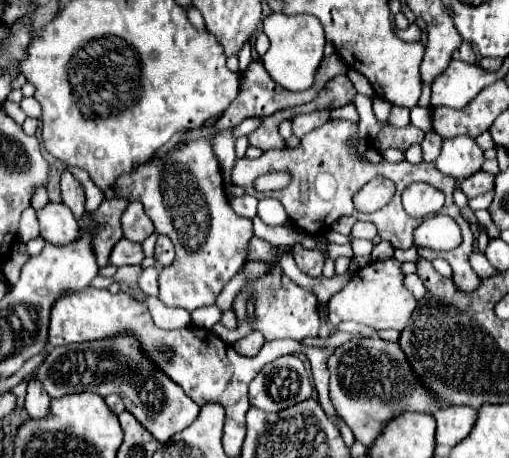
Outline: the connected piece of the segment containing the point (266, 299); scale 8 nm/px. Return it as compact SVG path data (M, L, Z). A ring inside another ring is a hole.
M254 237L250 241L250 251L248 251L248 261L264 261L264 263L272 263L276 265L276 269L266 275L264 279L252 283L252 285L246 285L234 299L234 311L236 311L236 317L238 317L238 327L234 330L229 330L222 325L221 322L216 323L212 330L226 345L232 345L234 341L242 339L244 335L248 335L252 329L254 331L260 331L264 333L266 341L272 341L272 339L296 339L296 341L302 341L306 337L316 337L318 335L318 329L320 329L320 317L318 317L318 301L314 297L312 291L306 291L302 287L298 287L296 283L292 283L284 273L282 269L278 267L278 261L276 257L272 255L274 251L274 245L270 245L268 241L264 239L258 239ZM248 295L254 295L254 305L256 305L256 323L248 323L248 315L246 315L246 301L248 301Z

